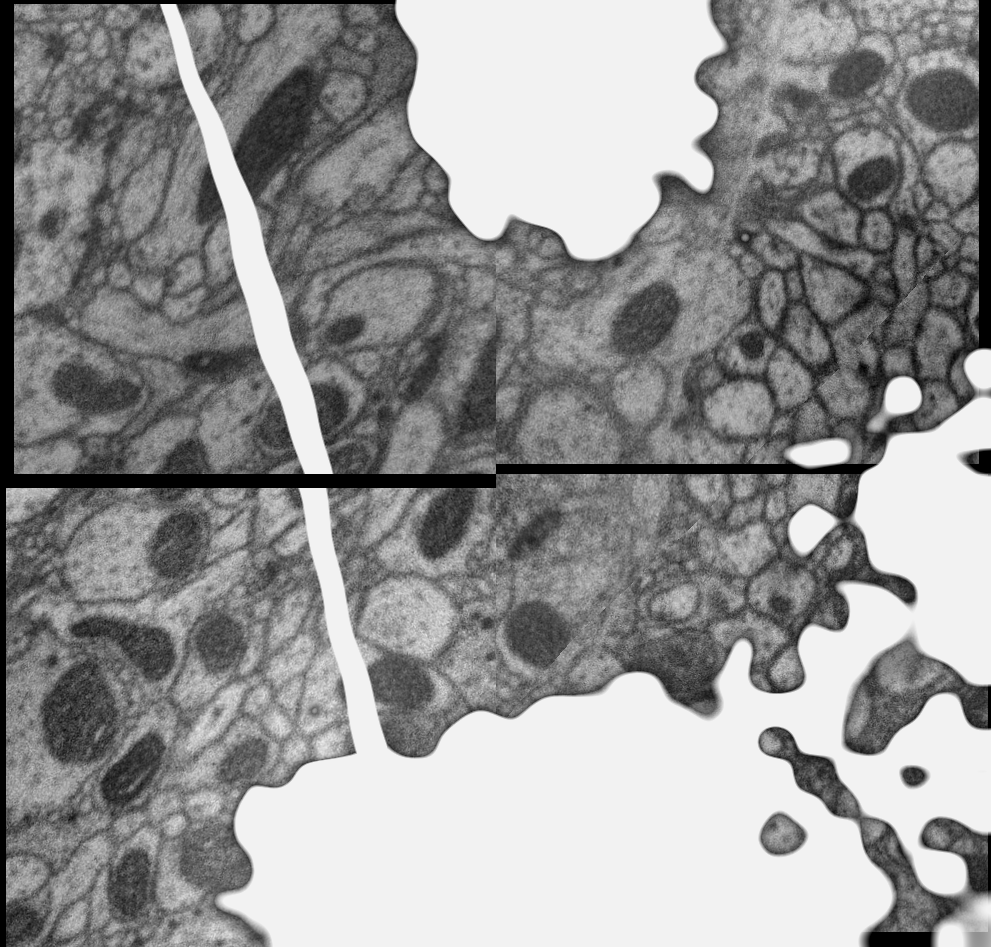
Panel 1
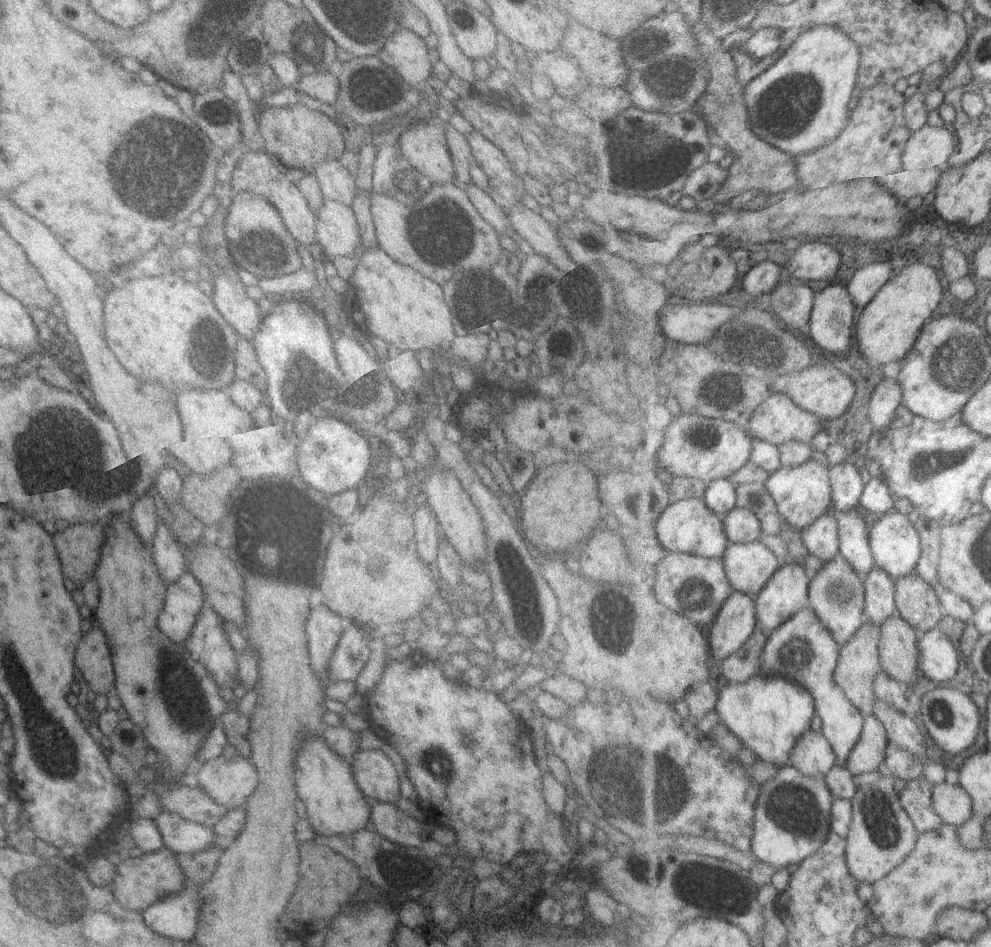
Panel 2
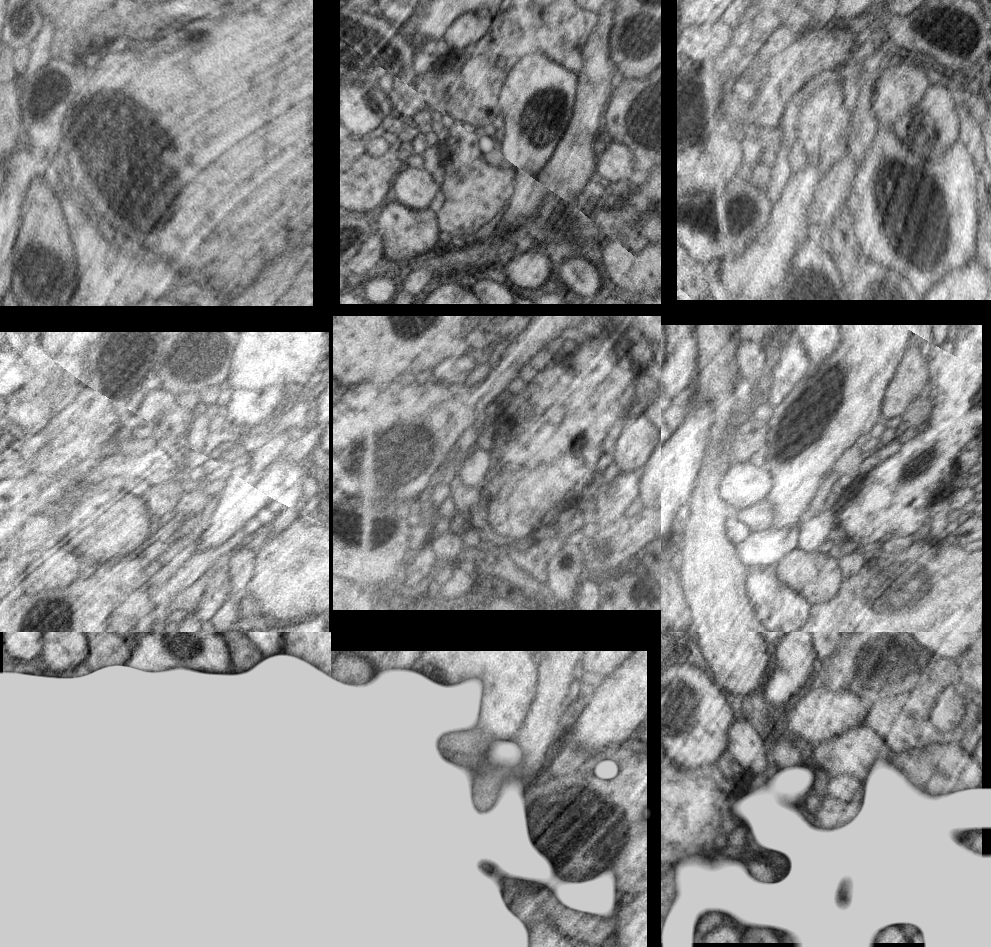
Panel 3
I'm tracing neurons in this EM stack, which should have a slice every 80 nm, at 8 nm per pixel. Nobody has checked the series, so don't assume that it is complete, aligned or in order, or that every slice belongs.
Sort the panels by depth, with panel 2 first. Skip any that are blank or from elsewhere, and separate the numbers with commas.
2, 3, 1

